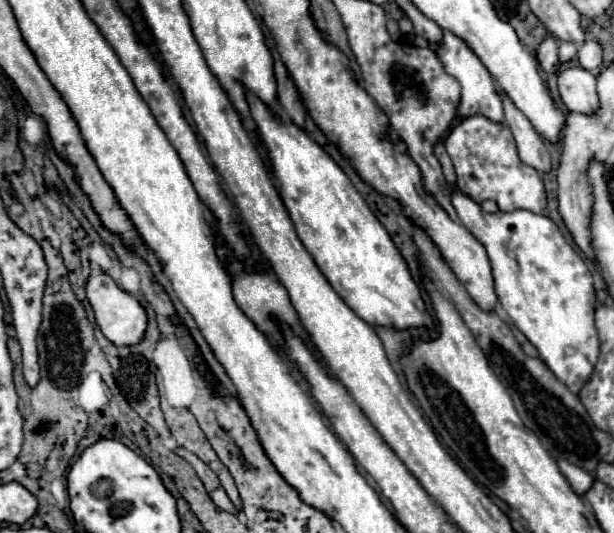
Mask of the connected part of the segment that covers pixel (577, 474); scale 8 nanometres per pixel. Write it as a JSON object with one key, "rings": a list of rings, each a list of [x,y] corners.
{"rings":[[[558,459],[558,467],[578,495],[584,495],[592,487],[594,477],[588,471],[584,471],[582,467],[572,467],[572,463],[564,463],[564,459]]]}

